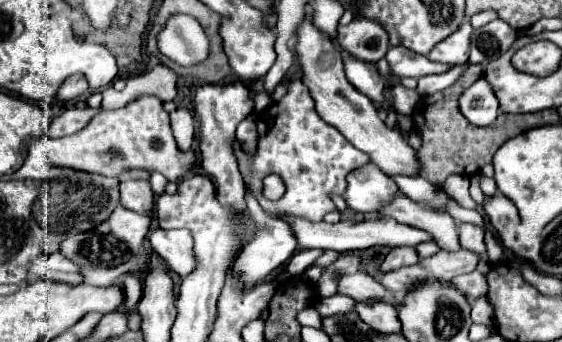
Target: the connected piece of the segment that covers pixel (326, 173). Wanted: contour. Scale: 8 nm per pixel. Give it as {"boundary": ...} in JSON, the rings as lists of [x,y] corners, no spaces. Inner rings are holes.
{"boundary":[[[289,78],[285,96],[257,116],[257,134],[259,140],[253,154],[247,154],[239,140],[233,142],[233,152],[247,190],[251,190],[261,208],[275,218],[299,216],[309,222],[321,222],[327,212],[335,210],[329,194],[343,194],[345,176],[351,170],[371,162],[367,154],[359,152],[336,128],[319,118],[319,114],[313,110],[313,98],[309,96],[307,86],[297,78]],[[313,156],[317,156],[319,162],[313,162]],[[271,172],[279,174],[287,184],[287,192],[279,202],[267,202],[261,194],[261,180]]]}

